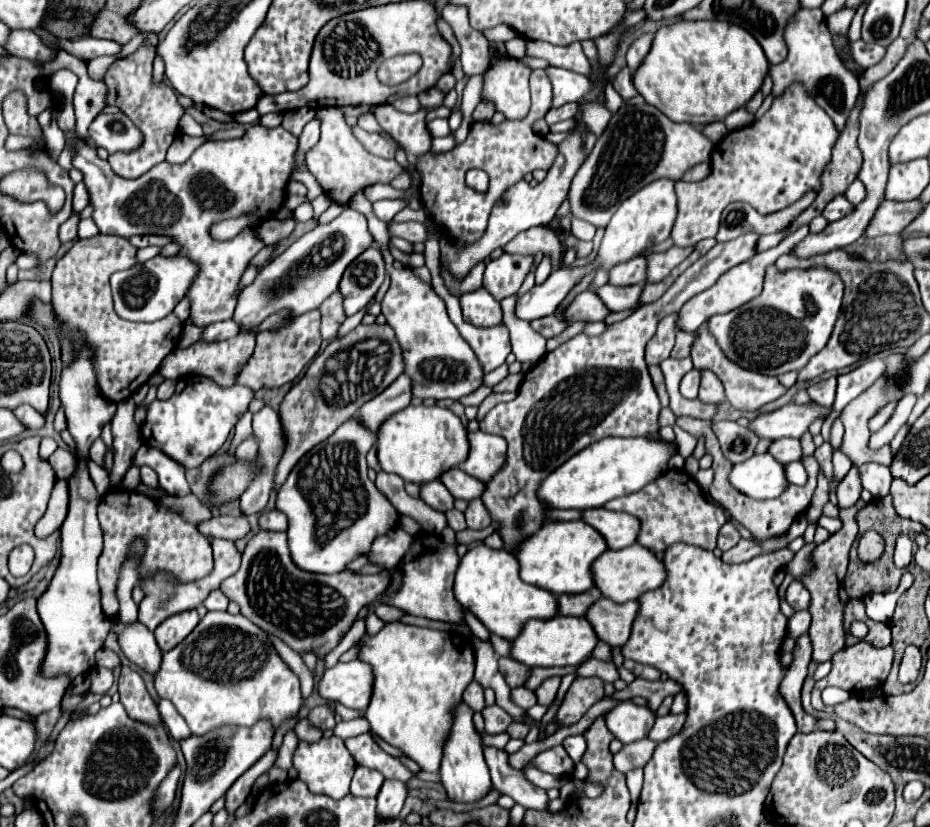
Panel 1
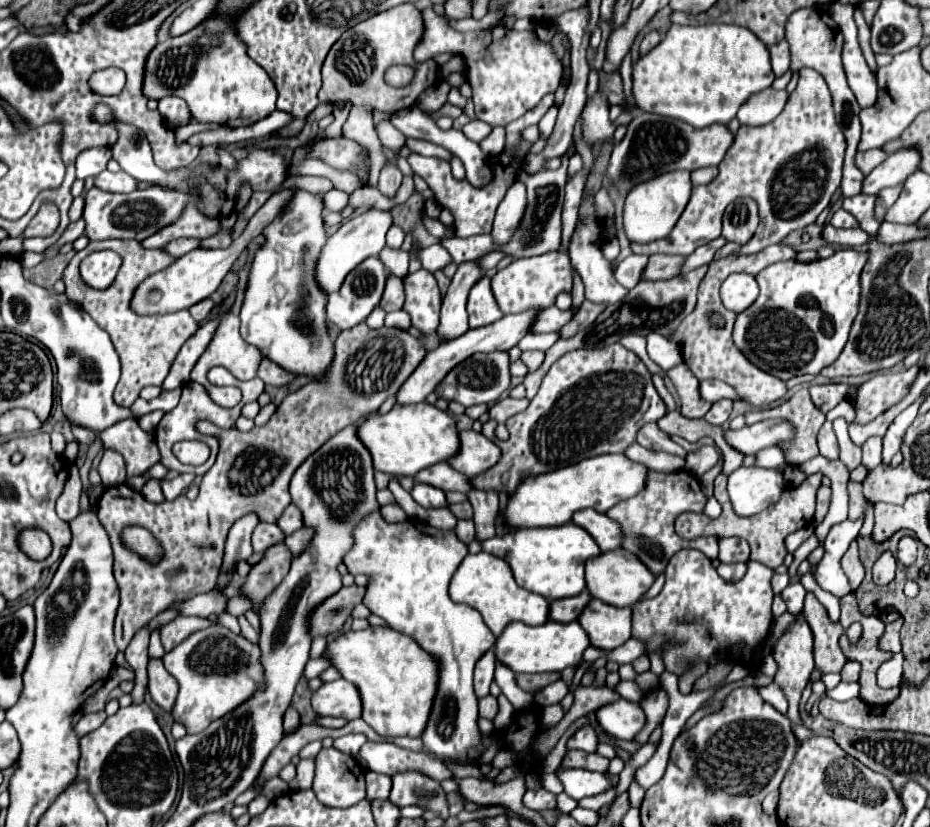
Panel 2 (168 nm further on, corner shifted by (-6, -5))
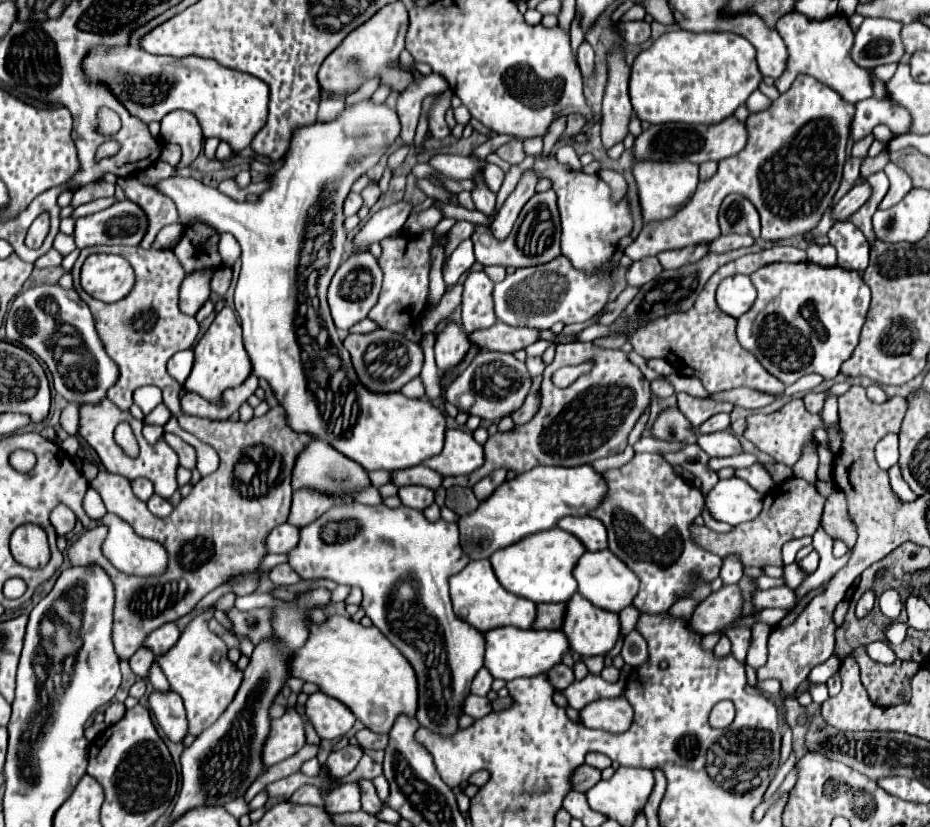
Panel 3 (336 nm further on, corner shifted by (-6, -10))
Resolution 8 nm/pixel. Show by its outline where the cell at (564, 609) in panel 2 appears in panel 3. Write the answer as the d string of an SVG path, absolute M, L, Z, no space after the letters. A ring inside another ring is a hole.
M538 604L536 606L536 620L534 620L532 628L560 630L562 620L564 620L564 610L566 610L566 604Z

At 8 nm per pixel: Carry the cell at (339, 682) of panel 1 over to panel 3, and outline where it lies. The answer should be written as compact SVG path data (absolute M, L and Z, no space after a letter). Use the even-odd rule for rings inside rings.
M314 692L308 696L304 712L322 740L342 738L356 722L356 716L350 712L350 708L342 706L338 700L322 692Z

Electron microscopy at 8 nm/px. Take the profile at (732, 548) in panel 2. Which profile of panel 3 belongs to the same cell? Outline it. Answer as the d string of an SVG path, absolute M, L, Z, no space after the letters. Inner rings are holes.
M728 556L724 558L724 566L722 566L722 572L720 572L720 578L724 584L738 584L740 578L742 578L742 564L738 558L734 556Z

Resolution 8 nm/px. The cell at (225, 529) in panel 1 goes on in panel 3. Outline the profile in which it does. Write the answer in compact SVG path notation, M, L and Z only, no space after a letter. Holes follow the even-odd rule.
M280 524L270 532L266 546L268 546L268 552L282 554L282 552L290 552L294 546L298 546L298 540L300 540L298 528L294 528L292 524Z

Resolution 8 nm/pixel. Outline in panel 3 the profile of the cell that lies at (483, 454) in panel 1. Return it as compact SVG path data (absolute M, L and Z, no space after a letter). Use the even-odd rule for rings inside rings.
M456 428L446 430L446 444L442 452L426 460L426 466L442 476L456 476L476 470L478 466L482 466L482 462L484 462L482 446L472 438L470 432Z

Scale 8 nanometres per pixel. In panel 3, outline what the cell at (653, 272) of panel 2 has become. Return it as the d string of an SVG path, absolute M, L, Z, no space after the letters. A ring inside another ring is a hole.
M696 244L694 248L682 248L682 250L674 250L674 252L660 252L658 260L662 264L662 268L670 270L670 268L680 268L688 262L696 262L702 256L706 256L708 244Z

